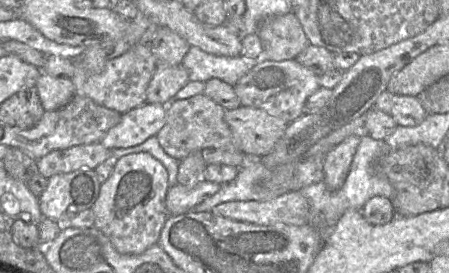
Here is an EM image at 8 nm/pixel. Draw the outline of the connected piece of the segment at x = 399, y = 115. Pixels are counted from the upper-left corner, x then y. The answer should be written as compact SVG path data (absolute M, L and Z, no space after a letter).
M387 90L378 97L375 108L389 114L398 125L404 127L417 126L428 115L418 97L396 95Z

